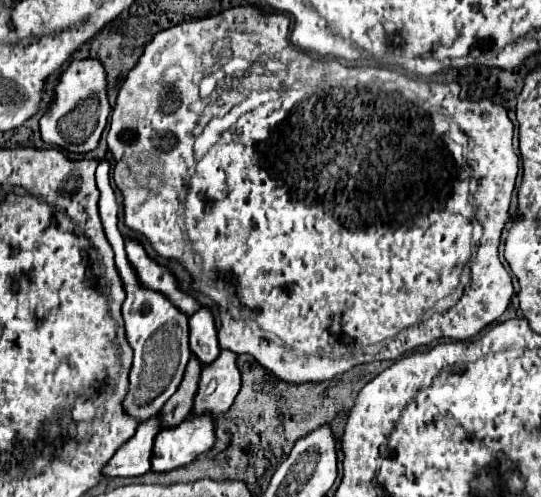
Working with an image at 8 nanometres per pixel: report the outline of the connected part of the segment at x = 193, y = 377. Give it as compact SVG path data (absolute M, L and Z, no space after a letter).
M190 356L184 380L176 390L176 396L172 396L172 400L168 400L168 404L164 404L162 408L162 426L176 426L180 424L180 420L190 416L192 400L200 382L200 372L202 372L200 360L196 360L196 356Z

